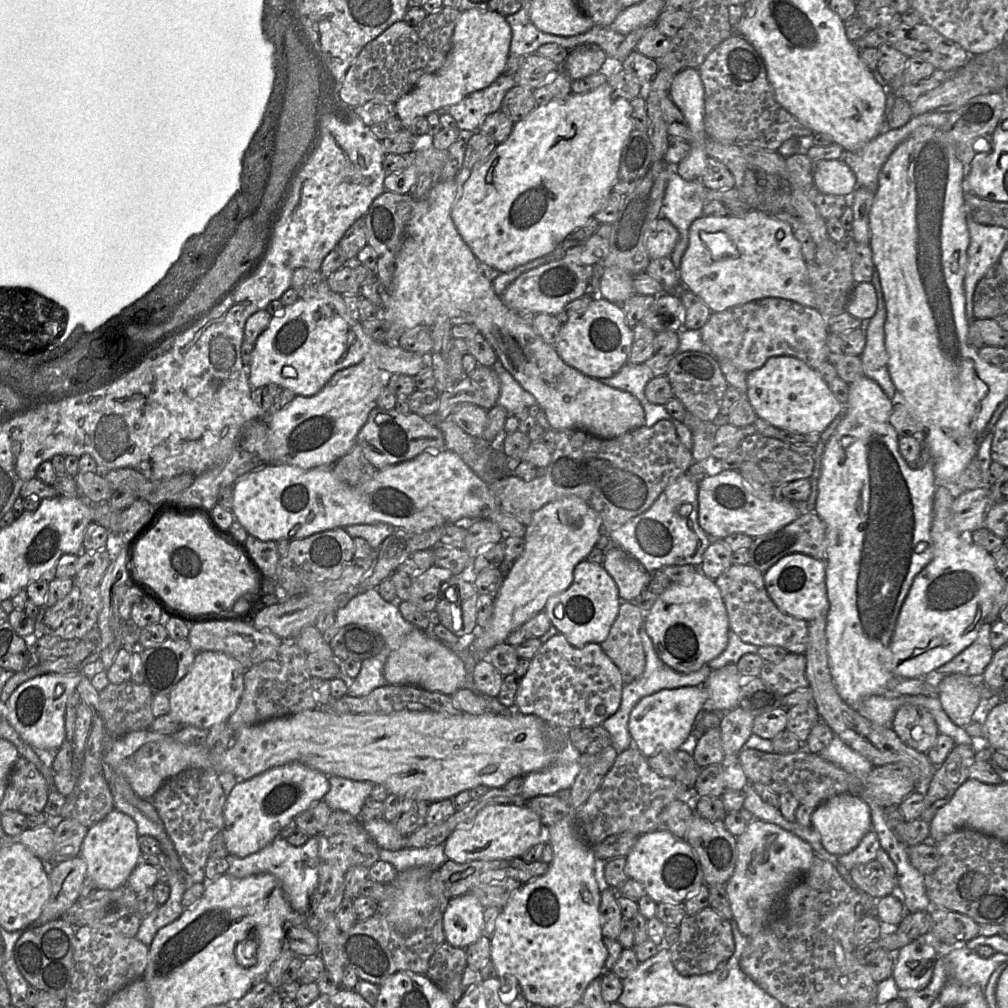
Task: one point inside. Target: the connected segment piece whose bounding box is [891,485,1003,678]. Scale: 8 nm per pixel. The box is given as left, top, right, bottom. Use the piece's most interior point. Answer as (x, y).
(949, 600)

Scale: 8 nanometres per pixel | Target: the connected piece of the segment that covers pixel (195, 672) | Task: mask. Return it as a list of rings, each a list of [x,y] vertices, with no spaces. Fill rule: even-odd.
[[[217,651],[196,653],[190,670],[168,695],[169,713],[180,724],[207,730],[227,721],[237,708],[244,691],[246,670],[238,660],[225,653]]]

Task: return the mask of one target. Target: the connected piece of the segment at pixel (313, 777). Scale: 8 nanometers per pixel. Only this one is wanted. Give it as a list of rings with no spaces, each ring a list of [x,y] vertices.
[[[299,762],[276,766],[253,778],[237,782],[226,797],[223,809],[224,827],[222,833],[229,854],[244,858],[260,851],[279,835],[280,830],[291,819],[323,800],[329,789],[330,783],[327,775]]]

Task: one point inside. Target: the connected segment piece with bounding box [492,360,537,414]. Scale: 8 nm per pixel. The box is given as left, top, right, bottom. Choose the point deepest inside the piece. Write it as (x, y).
(513, 397)

